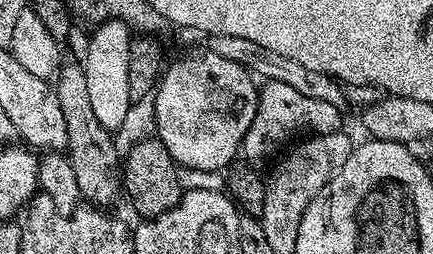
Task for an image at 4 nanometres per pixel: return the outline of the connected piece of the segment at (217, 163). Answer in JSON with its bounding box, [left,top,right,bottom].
[155,49,258,172]

